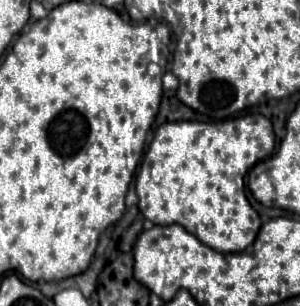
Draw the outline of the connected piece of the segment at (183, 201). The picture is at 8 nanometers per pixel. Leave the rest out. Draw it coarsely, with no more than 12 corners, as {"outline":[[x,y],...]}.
{"outline":[[263,114],[165,122],[135,180],[153,224],[217,252],[261,228],[243,178],[274,149]]}

